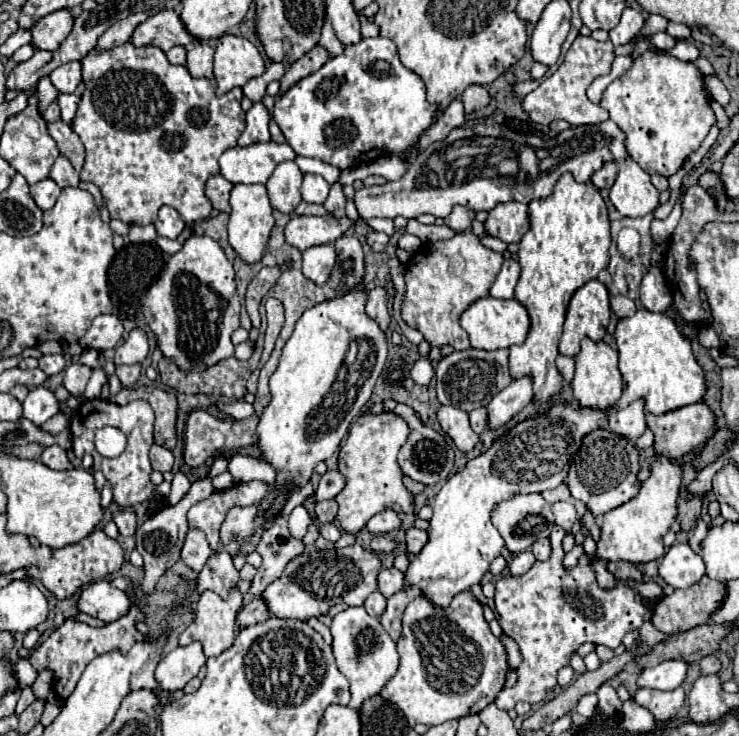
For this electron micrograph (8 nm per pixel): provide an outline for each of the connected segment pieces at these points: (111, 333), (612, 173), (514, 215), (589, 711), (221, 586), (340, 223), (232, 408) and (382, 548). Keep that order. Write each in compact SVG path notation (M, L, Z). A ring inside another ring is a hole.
M100 314L94 318L90 330L80 338L84 350L108 350L114 348L122 338L124 327L122 320L115 314Z
M606 162L598 172L592 174L592 184L596 188L612 188L618 176L618 162Z
M522 202L498 204L498 208L490 210L484 226L490 236L496 236L496 238L504 240L506 244L510 244L510 242L518 244L522 240L522 236L530 230L528 204L522 204Z
M596 694L582 696L582 700L580 700L580 702L578 702L578 706L576 706L576 712L578 712L578 714L582 714L584 718L592 718L594 710L596 710Z
M226 550L214 552L208 558L202 572L198 574L198 592L212 590L218 592L218 596L226 598L230 588L236 586L236 582L238 582L238 570L234 568L232 556Z
M292 216L292 220L286 224L284 234L286 242L290 246L296 246L298 250L306 250L310 246L322 246L322 244L334 244L346 230L352 226L348 218L332 218L326 216Z
M234 402L234 404L226 404L224 406L226 414L230 414L232 418L236 420L244 420L244 418L250 418L254 414L254 406L248 404L248 402Z
M374 536L370 548L372 548L374 552L392 552L392 550L396 548L396 544L394 544L394 540L388 540L388 538L384 538L384 536Z

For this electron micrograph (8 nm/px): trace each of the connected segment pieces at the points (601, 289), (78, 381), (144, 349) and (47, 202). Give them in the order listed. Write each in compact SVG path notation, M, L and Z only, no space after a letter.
M590 280L576 290L568 304L560 354L576 356L582 338L600 342L610 324L610 294L600 280Z
M72 364L64 370L64 388L78 400L84 400L84 388L90 380L92 370L84 364Z
M132 330L128 340L120 346L116 346L116 356L114 356L114 364L122 366L122 364L140 364L148 354L148 338L142 330Z
M48 178L48 180L31 185L30 193L40 210L50 210L60 196L60 188L58 184L54 184L54 180Z

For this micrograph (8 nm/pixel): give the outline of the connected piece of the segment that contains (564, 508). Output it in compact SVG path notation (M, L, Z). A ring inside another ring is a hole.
M556 502L556 504L552 506L552 512L554 512L554 516L556 516L556 524L562 526L566 532L570 532L572 526L574 526L574 522L578 520L576 508L574 508L574 504L570 504L570 502Z

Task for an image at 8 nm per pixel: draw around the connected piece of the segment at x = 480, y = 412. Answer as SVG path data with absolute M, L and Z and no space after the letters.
M476 408L470 414L470 426L476 434L482 434L486 430L486 408Z

